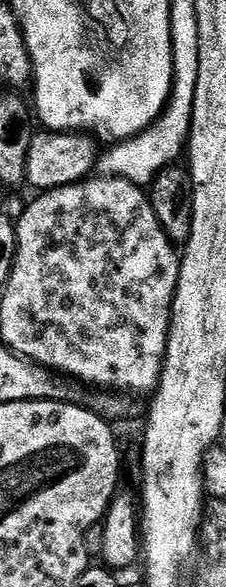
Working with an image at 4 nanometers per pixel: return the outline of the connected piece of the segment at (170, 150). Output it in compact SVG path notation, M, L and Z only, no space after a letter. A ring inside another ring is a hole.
M191 78L191 82L187 82L187 90L183 90L183 86L177 85L176 82L172 84L171 99L167 101L167 108L160 114L159 119L152 122L142 134L136 134L134 138L112 145L115 147L98 159L98 169L104 175L128 178L133 184L150 187L165 168L179 160L177 158L182 154L184 157L185 147L191 136L191 113L195 107L196 88L197 78Z

